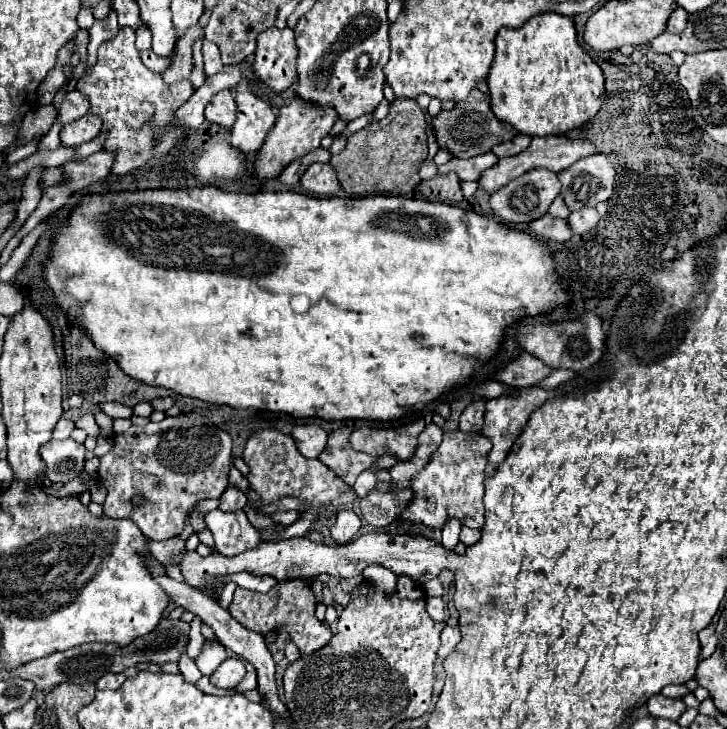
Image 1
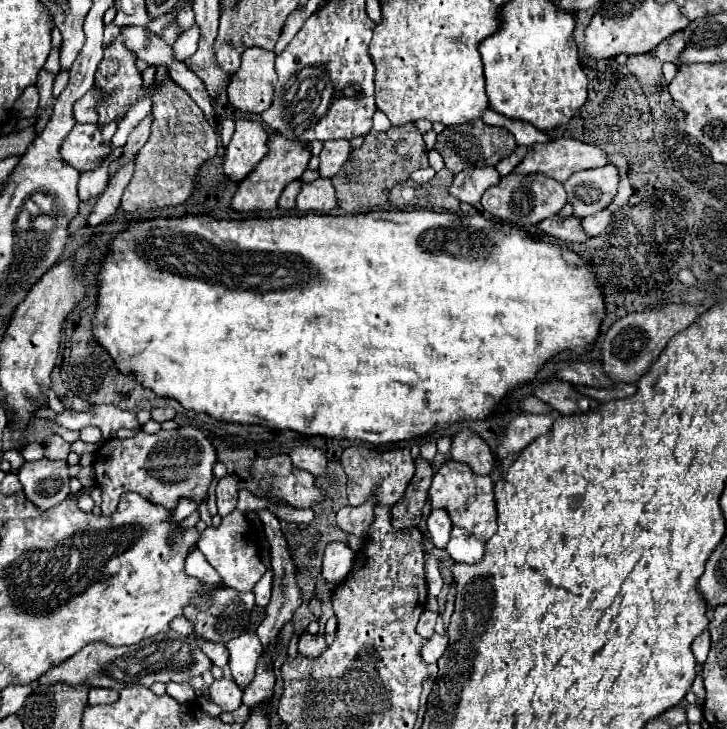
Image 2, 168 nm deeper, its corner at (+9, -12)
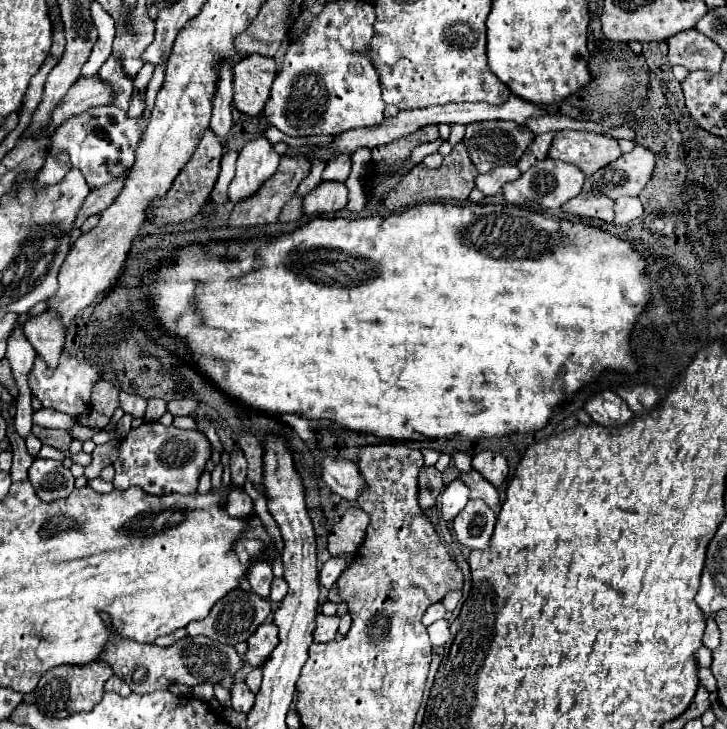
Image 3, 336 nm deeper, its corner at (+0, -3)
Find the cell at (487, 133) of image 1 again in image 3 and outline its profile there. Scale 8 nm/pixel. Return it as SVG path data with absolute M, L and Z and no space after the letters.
M501 119L499 121L475 121L475 123L465 125L463 145L467 147L469 157L475 163L475 169L479 173L487 173L491 171L491 167L497 167L497 165L517 165L523 151L533 139L535 135L525 125L519 125L519 123L501 121Z

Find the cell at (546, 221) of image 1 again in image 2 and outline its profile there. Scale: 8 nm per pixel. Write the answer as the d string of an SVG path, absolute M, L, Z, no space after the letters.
M550 216L538 224L538 228L562 242L584 242L588 240L586 232L582 232L582 222L578 216Z

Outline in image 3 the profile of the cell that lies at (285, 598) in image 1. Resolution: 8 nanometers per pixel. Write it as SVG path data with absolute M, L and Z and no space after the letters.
M319 613L317 615L317 627L313 631L313 641L315 643L333 641L335 639L335 633L337 633L337 625L339 625L339 617L337 615L327 617L327 615Z

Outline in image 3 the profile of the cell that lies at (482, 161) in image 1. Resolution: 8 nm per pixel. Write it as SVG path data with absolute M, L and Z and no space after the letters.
M501 165L501 167L495 167L489 173L477 175L475 177L475 187L479 191L483 191L485 195L495 195L495 193L501 191L501 187L505 183L515 181L519 175L521 175L521 171L515 165Z

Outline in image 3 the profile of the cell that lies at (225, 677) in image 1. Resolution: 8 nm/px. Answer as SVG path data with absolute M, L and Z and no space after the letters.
M245 681L233 683L233 687L231 687L229 691L231 691L231 707L233 707L235 711L247 713L247 711L253 707L255 695L249 691L249 687L247 687Z

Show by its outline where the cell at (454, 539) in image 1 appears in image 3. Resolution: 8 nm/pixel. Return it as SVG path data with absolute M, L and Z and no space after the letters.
M459 479L451 481L441 495L441 519L443 521L453 521L455 515L467 505L467 501L469 501L467 485Z

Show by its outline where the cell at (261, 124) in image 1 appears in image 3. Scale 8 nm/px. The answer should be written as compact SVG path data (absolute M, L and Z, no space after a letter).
M251 139L239 151L237 173L229 185L229 199L235 203L255 193L265 179L275 173L279 165L279 155L273 149L269 139Z

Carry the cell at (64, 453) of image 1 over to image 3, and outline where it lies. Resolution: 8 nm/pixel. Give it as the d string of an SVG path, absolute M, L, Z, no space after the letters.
M35 459L29 467L29 481L35 487L39 499L45 503L65 499L75 489L75 477L71 471L63 467L61 461L53 459Z

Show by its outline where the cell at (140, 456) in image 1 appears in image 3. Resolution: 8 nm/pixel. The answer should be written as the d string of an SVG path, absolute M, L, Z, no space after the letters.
M159 421L143 423L137 429L131 429L121 441L119 457L113 463L115 479L113 485L119 491L129 489L131 485L141 487L151 495L169 495L169 493L195 493L205 463L211 459L211 445L205 433L177 429L173 425L165 427Z

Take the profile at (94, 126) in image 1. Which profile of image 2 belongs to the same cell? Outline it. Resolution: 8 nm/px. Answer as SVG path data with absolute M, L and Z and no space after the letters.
M76 124L62 144L62 160L76 168L80 174L96 170L110 152L110 142L100 134L98 124Z

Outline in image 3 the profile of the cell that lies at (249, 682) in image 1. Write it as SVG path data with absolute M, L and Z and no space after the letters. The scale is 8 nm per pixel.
M263 623L255 635L247 639L247 653L245 653L245 663L251 667L261 667L267 659L267 655L277 647L277 627L273 623Z

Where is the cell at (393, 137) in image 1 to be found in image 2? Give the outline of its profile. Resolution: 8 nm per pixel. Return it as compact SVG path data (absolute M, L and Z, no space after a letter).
M414 124L394 126L388 132L372 130L364 136L362 148L352 150L348 162L332 178L338 206L348 210L348 214L382 208L388 204L388 192L394 184L406 182L414 170L426 166L428 166L428 150L424 146L420 130Z

